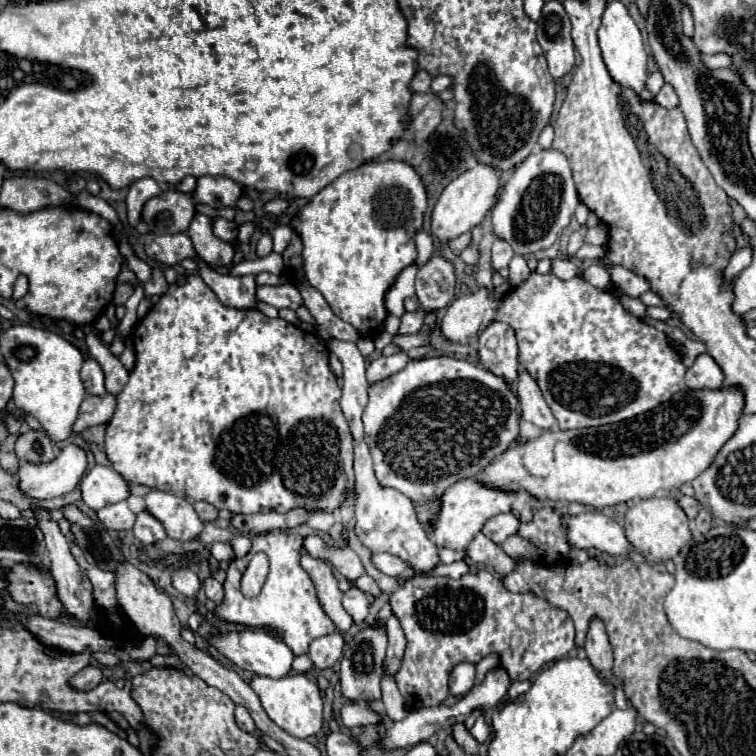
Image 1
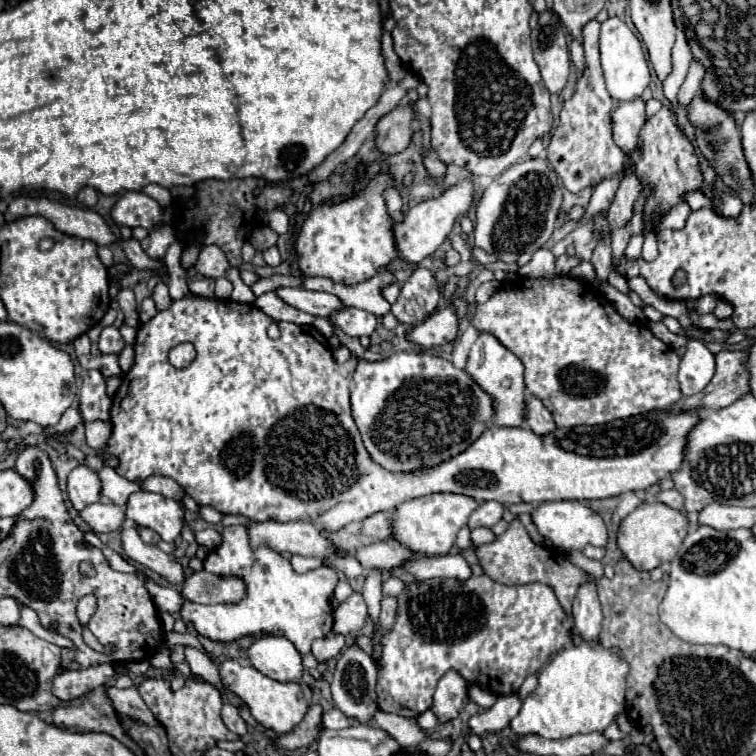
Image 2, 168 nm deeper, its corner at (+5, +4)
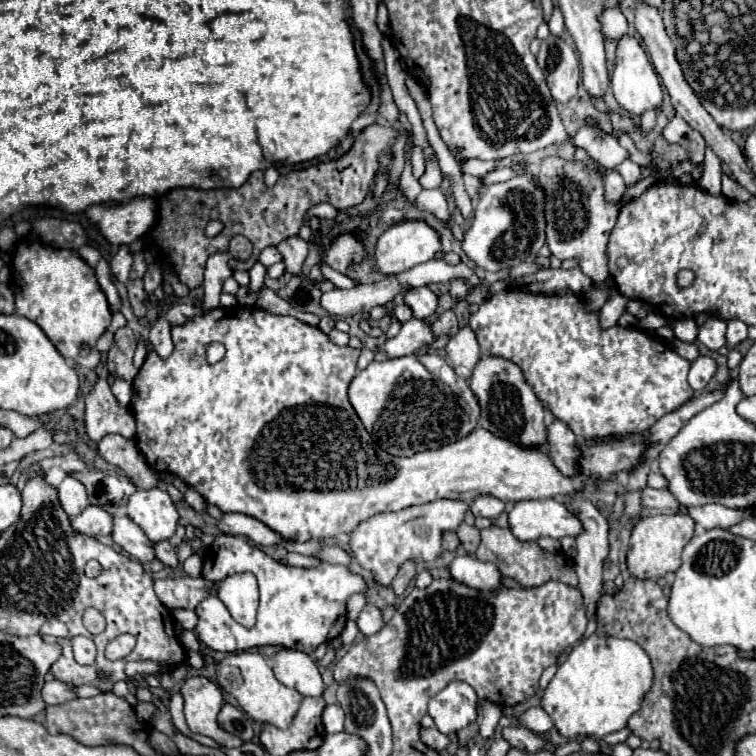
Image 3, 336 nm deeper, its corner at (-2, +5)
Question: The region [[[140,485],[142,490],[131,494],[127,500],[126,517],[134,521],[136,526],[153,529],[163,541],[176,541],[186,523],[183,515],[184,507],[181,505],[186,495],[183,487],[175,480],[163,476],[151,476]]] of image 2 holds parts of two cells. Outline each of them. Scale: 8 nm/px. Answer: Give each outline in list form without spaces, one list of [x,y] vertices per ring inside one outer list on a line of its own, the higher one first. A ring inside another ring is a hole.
[[[151,476],[141,484],[142,490],[161,493],[164,497],[170,497],[181,503],[185,497],[185,491],[175,480],[163,476]]]
[[[139,490],[129,496],[125,508],[126,517],[134,521],[136,526],[153,529],[161,536],[161,540],[166,542],[176,541],[186,523],[185,515],[183,515],[184,507],[181,503],[170,497],[164,497],[161,493]]]

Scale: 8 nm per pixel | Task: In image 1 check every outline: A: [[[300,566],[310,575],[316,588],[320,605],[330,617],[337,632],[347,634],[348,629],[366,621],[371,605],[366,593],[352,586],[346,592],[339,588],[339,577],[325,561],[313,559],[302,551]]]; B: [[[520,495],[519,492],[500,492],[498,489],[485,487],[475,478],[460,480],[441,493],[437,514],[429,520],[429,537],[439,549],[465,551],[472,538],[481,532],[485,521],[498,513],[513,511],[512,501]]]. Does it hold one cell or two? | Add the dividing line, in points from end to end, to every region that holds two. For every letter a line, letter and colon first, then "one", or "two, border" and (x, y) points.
A: two, border (343, 592), (342, 605), (354, 626)
B: one

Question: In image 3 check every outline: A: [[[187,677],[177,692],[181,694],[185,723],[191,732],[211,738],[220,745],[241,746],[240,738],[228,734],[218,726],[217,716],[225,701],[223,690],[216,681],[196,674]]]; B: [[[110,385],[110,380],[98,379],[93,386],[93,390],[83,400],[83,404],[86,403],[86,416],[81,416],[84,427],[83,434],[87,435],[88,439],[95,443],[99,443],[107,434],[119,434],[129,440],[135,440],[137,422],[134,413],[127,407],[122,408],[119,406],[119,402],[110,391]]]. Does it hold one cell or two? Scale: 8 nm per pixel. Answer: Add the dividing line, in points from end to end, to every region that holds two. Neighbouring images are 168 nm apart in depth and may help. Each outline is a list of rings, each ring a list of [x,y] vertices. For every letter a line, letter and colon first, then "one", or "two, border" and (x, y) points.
A: one
B: one

